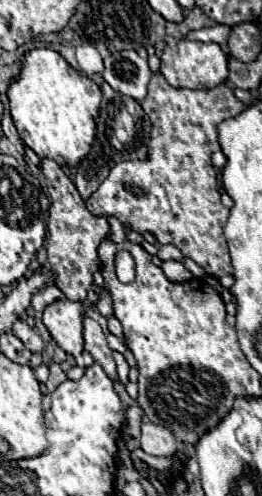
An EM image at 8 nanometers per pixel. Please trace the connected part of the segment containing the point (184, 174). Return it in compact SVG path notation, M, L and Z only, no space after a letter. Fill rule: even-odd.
M155 72L149 80L149 94L141 102L147 112L153 128L149 140L149 152L145 160L127 160L119 162L111 168L105 182L99 190L87 200L89 212L97 216L117 216L123 224L131 224L135 232L151 232L159 244L177 246L185 258L195 260L203 270L211 276L227 276L233 274L233 264L229 258L227 240L223 236L223 226L227 222L229 210L221 204L217 192L217 172L211 164L211 154L219 150L217 142L217 124L239 114L245 106L233 94L227 84L219 84L207 90L189 90L189 88L173 88L167 84L161 72Z

